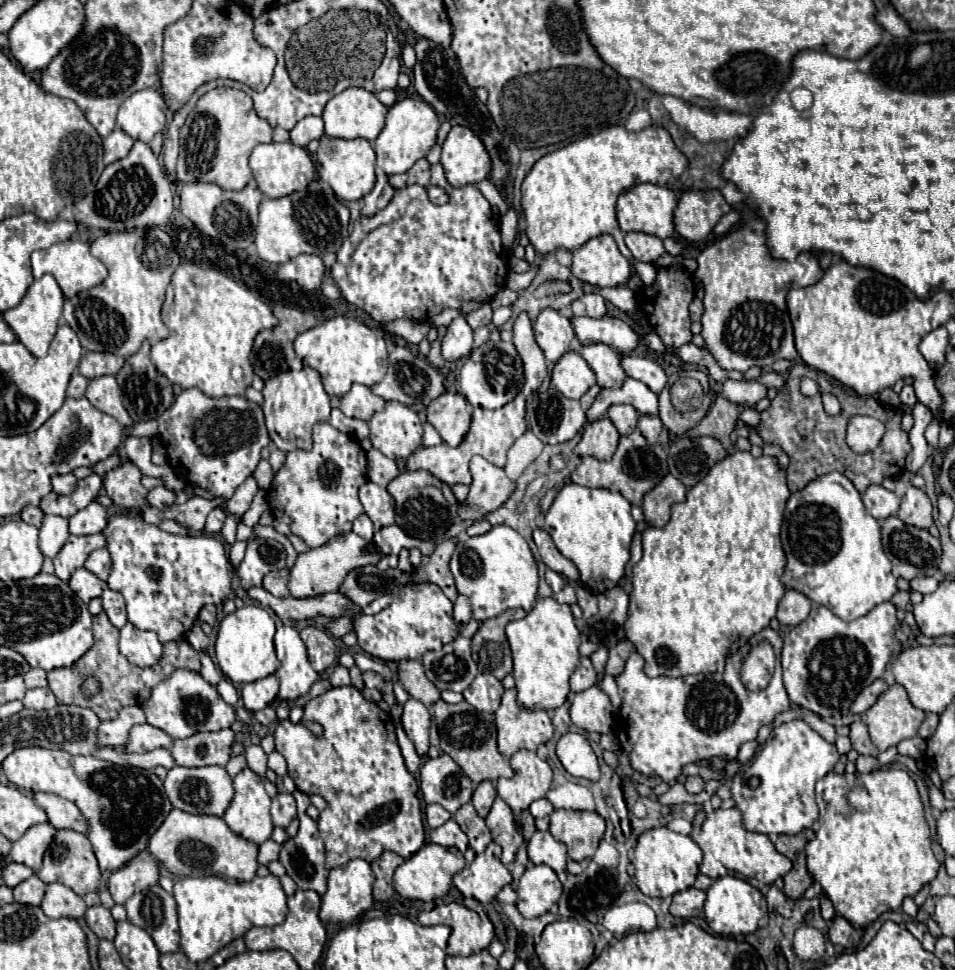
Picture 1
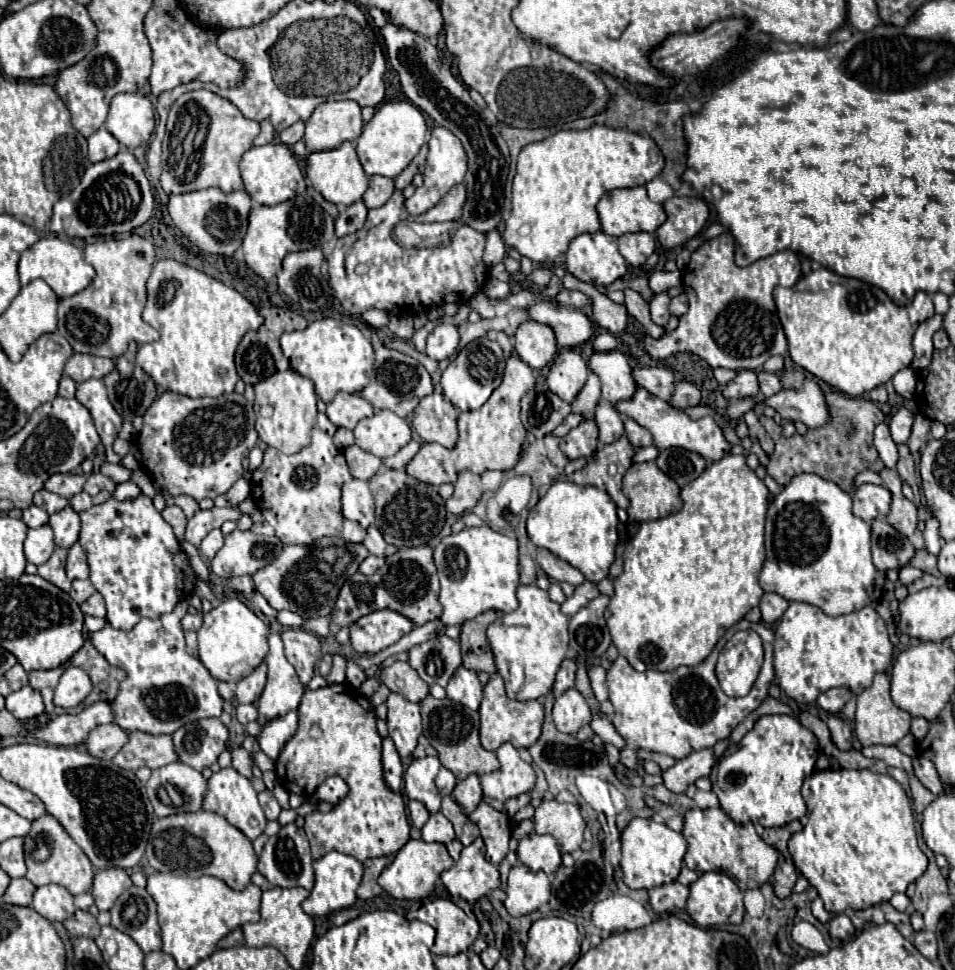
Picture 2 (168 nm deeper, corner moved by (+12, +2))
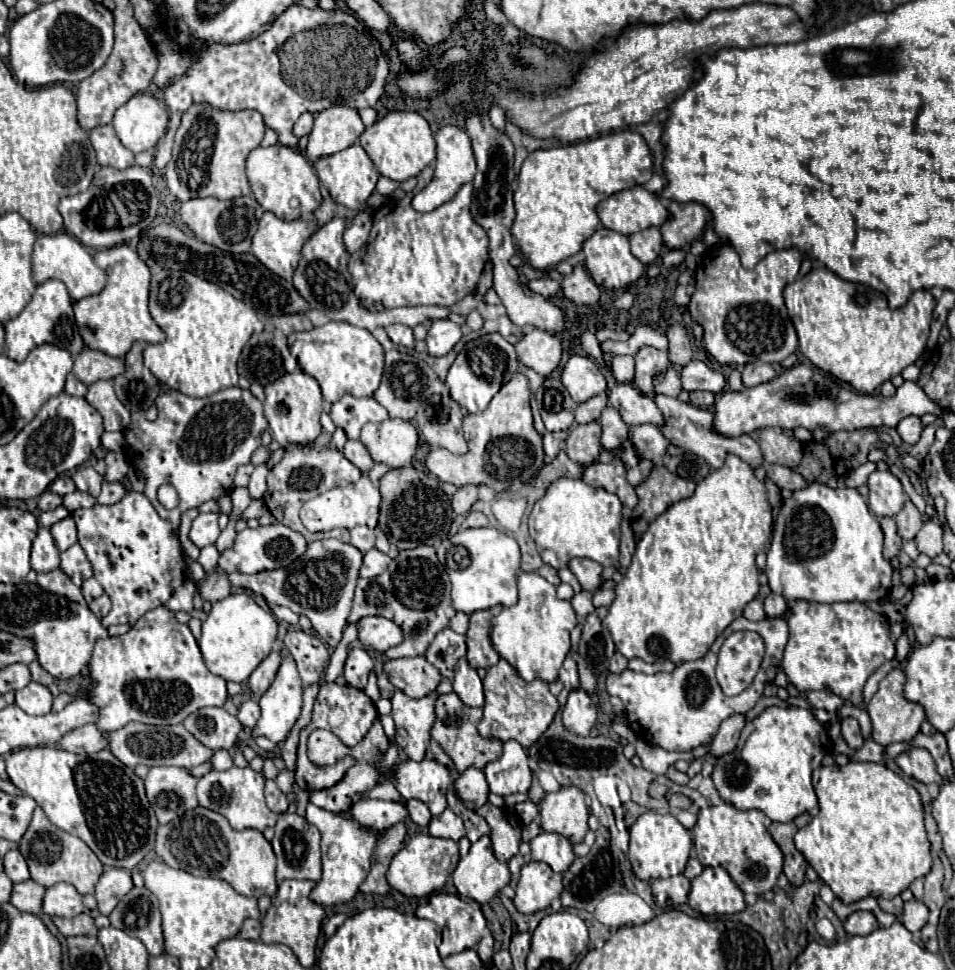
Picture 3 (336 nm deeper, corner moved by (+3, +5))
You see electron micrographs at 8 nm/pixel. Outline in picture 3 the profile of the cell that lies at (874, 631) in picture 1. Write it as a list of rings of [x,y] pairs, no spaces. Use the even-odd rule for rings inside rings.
[[[791,601],[789,603],[789,641],[785,645],[783,671],[801,693],[829,689],[841,695],[845,701],[863,707],[863,687],[867,679],[889,659],[895,657],[895,643],[889,639],[889,621],[883,613],[869,609],[865,603],[809,603],[809,601]]]

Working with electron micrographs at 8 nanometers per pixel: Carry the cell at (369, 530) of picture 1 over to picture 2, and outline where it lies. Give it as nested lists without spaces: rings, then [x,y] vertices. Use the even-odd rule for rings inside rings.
[[[344,520],[344,530],[342,530],[342,538],[344,540],[358,544],[358,542],[364,540],[364,536],[366,536],[366,530],[360,528],[360,524],[356,524],[352,520]]]

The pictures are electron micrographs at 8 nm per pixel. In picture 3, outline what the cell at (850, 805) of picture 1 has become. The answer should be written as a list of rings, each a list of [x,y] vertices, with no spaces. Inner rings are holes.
[[[849,761],[845,767],[831,765],[815,769],[812,783],[819,799],[819,813],[809,825],[797,831],[795,845],[803,853],[807,863],[817,871],[819,879],[831,887],[837,899],[841,899],[843,903],[855,903],[861,897],[869,895],[893,899],[915,879],[925,877],[931,871],[933,859],[923,827],[921,797],[917,789],[907,785],[895,771],[891,771],[883,763]]]

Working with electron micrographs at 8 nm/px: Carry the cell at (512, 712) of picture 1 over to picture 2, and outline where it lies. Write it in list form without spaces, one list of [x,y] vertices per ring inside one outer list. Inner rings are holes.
[[[492,674],[488,684],[484,686],[484,696],[480,702],[480,742],[486,750],[496,750],[500,744],[510,742],[514,748],[530,748],[542,728],[544,706],[538,700],[510,700],[504,690],[504,682],[500,674]]]

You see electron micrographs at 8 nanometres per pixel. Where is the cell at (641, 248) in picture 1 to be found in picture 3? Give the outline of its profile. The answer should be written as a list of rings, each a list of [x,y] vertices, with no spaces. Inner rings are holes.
[[[649,227],[643,231],[637,231],[633,235],[629,235],[631,241],[631,253],[645,265],[651,265],[663,247],[663,239],[661,239],[661,231],[659,227]]]

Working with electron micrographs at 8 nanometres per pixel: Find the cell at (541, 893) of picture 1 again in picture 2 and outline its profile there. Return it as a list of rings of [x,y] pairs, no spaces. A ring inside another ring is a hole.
[[[518,864],[510,870],[504,906],[510,916],[524,916],[538,910],[550,900],[550,880],[540,872],[532,872],[528,866]]]

